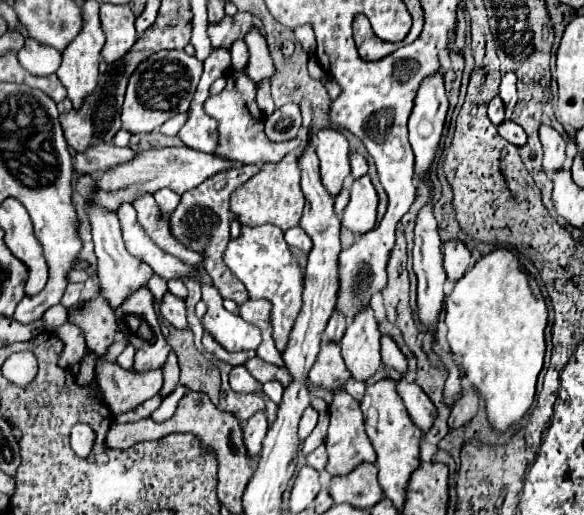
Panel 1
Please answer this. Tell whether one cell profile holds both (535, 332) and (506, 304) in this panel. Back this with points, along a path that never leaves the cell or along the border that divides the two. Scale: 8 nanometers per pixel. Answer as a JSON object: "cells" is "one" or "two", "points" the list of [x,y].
{"cells":"one","points":[[520,316]]}

